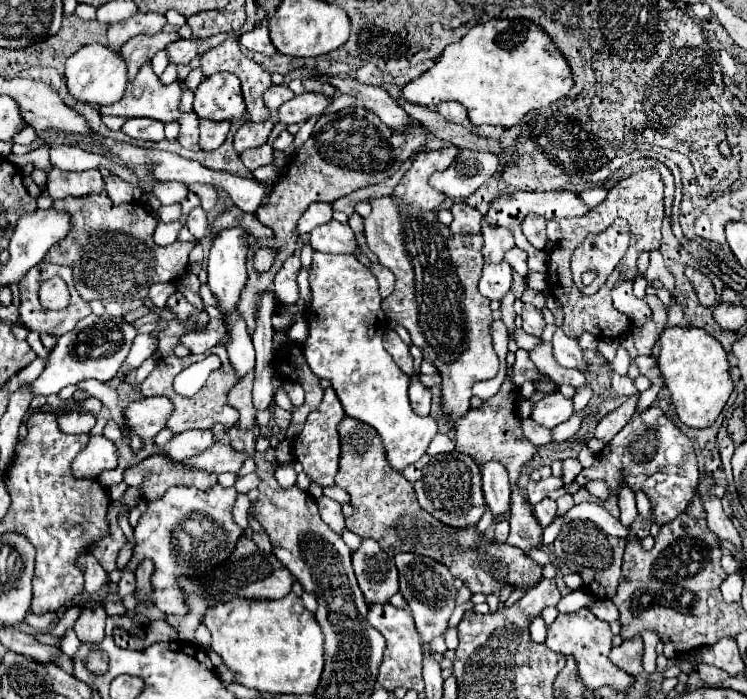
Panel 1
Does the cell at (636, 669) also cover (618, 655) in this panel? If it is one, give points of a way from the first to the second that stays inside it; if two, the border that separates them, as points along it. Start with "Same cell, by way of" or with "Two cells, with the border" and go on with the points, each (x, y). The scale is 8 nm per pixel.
Same cell, by way of (627, 660)

